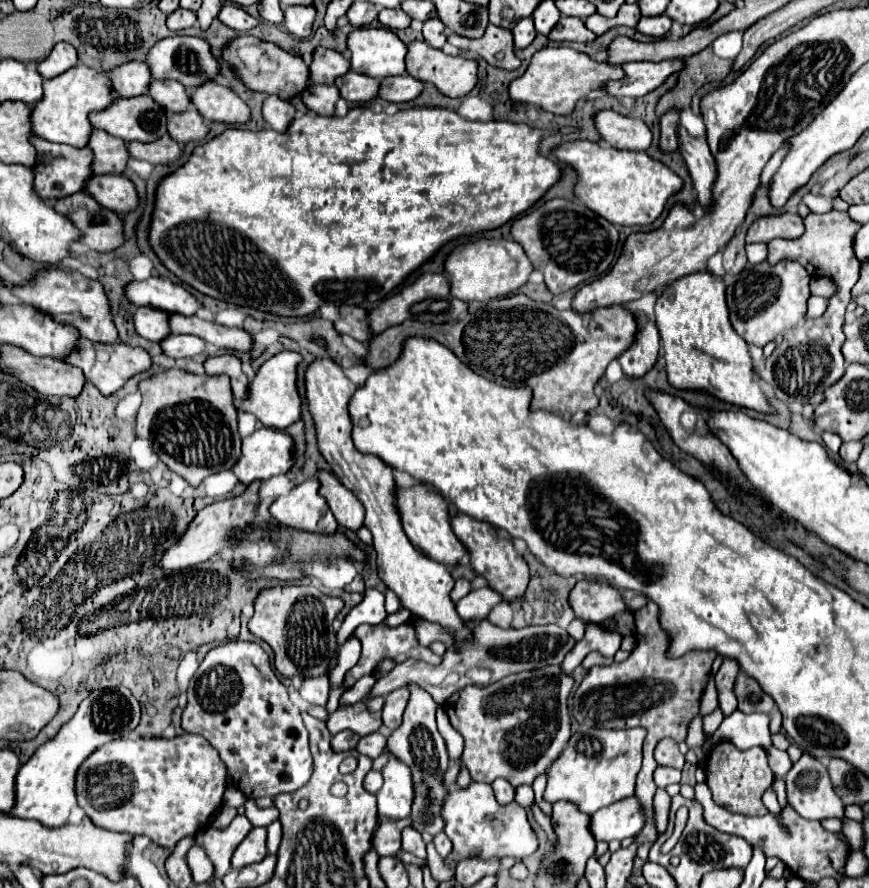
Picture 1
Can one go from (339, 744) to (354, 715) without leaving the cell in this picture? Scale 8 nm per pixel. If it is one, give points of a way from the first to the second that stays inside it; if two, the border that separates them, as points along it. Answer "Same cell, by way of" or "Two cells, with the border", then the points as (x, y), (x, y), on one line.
Two cells, with the border (331, 736), (336, 735), (336, 733), (339, 733), (344, 729), (351, 729), (352, 731), (354, 731), (354, 733), (357, 733), (359, 736), (361, 736)

